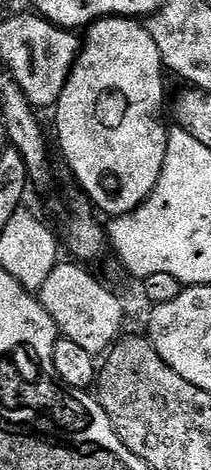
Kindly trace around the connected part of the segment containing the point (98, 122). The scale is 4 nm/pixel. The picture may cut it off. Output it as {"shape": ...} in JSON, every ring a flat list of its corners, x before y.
{"shape":[[102,18,98,22,91,22,85,34,80,42,78,58,64,84,64,92,58,97,56,107,56,113,58,113,58,146,62,149,62,154,66,157,66,162,70,165,75,180,82,185,79,186,81,193,85,194,97,209,99,206,104,213,110,214,109,216,130,214,136,208,140,208,140,204,144,204,156,188,156,184,160,180,160,172,164,168,164,156,168,152,168,125,166,126,165,120,162,119,162,109,165,106,167,109,168,98,166,102,166,82,162,79,164,67,160,48,156,48,156,40,152,40,152,36,147,32,145,25,132,18]]}

